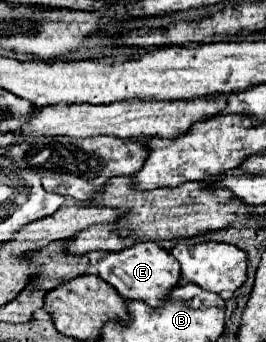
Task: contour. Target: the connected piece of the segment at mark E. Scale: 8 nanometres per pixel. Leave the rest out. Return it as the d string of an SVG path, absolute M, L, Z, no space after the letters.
M155 242L135 244L133 248L113 252L95 264L99 276L109 282L125 300L143 300L149 306L161 306L161 300L169 298L169 292L181 282L181 270L177 260L165 248Z

